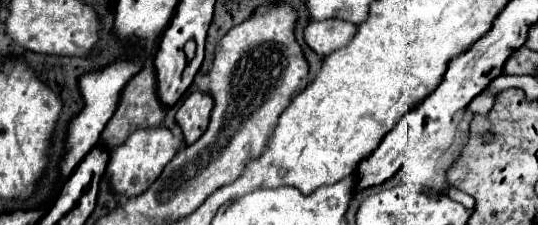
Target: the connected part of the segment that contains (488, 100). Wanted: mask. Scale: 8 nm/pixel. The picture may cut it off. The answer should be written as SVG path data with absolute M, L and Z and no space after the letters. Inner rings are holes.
M482 93L482 95L476 95L476 97L470 101L468 109L470 109L472 113L476 113L476 115L486 115L492 105L494 105L494 95Z

